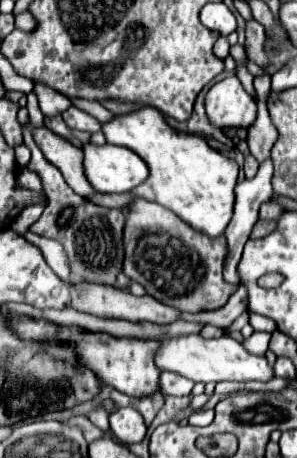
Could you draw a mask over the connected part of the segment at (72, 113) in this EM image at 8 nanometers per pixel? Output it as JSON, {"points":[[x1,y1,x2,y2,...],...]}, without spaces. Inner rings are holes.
{"points":[[72,105,72,109,68,109,68,111,62,113,62,119,66,121,66,125,68,125,70,129,88,131,88,133,98,133,98,131,102,131,102,125,100,125,98,119,94,119,92,115,88,115,86,111,82,111,82,109,74,107,74,105]]}

